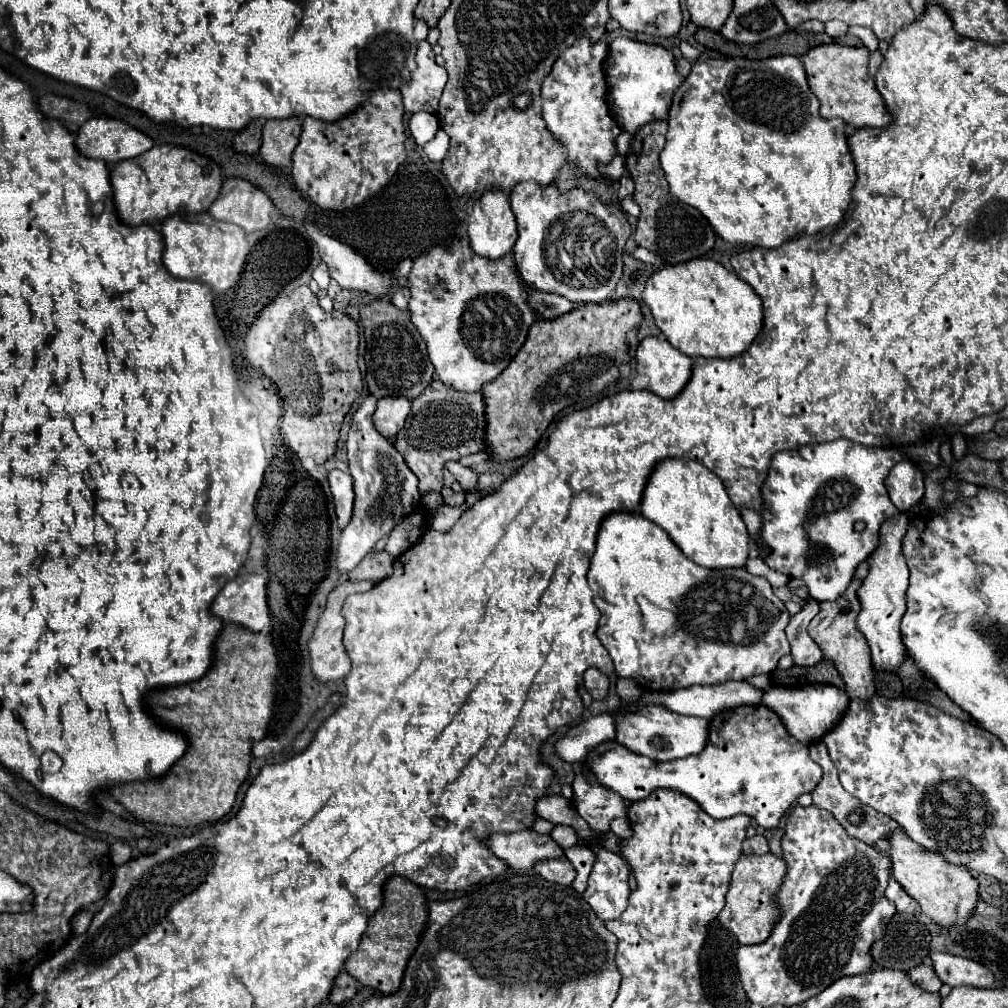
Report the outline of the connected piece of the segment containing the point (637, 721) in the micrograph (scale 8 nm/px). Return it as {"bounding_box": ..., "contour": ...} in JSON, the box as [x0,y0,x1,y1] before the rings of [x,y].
{"bounding_box":[616,706,708,760],"contour":[[[646,706],[642,710],[630,710],[616,718],[616,740],[628,750],[648,756],[652,760],[676,760],[692,754],[700,754],[708,742],[708,720],[694,716],[678,716],[664,706]]]}

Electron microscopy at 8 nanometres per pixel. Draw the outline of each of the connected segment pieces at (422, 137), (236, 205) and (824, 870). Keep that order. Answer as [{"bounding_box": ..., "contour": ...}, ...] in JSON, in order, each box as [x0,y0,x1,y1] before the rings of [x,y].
[{"bounding_box":[410,112,440,146],"contour":[[[416,112],[410,118],[410,132],[418,146],[424,146],[426,142],[430,142],[434,138],[434,134],[438,132],[438,128],[440,128],[440,124],[438,124],[436,114]]]},{"bounding_box":[208,178,272,234],"contour":[[[228,178],[222,184],[218,198],[208,208],[214,220],[238,224],[246,234],[262,230],[270,222],[272,202],[256,186],[240,178]]]},{"bounding_box":[736,806,894,1006],"contour":[[[794,806],[786,818],[786,828],[784,828],[784,836],[780,840],[782,844],[782,858],[786,862],[786,876],[780,884],[780,890],[776,890],[776,906],[780,908],[780,920],[774,924],[770,936],[766,942],[762,944],[756,944],[756,946],[746,946],[746,948],[738,948],[736,952],[736,966],[738,966],[738,974],[740,974],[740,982],[742,982],[742,988],[748,996],[748,1000],[752,1004],[760,1004],[760,1006],[774,1006],[774,1004],[782,1004],[782,1006],[792,1006],[792,1004],[802,1004],[806,1002],[808,998],[820,994],[824,988],[828,988],[834,980],[842,978],[842,976],[854,976],[854,974],[864,974],[868,972],[870,964],[872,964],[872,956],[870,956],[870,946],[882,938],[884,930],[886,930],[886,924],[890,922],[890,918],[894,916],[894,904],[890,900],[884,898],[884,890],[888,886],[888,880],[890,880],[890,858],[886,854],[880,854],[876,848],[848,836],[844,832],[844,828],[836,822],[836,818],[828,812],[828,810],[822,810],[822,808],[816,808],[816,806]]]}]

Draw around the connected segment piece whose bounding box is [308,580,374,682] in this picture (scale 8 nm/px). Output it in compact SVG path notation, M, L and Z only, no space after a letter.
M344 580L340 586L336 586L330 596L328 596L328 604L320 616L320 624L314 630L312 640L308 642L310 648L310 656L312 656L312 672L320 682L328 682L328 680L340 680L346 678L346 674L350 672L350 656L346 654L346 648L342 646L342 634L344 634L344 626L346 626L346 618L342 618L342 602L346 600L346 596L356 594L356 592L368 592L374 586L374 582L370 580L360 580L360 582L350 582Z

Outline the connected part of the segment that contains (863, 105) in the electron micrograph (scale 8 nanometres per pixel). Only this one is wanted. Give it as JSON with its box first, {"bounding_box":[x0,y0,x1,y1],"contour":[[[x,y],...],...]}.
{"bounding_box":[802,44,892,128],"contour":[[[822,44],[812,48],[806,56],[802,56],[810,90],[820,100],[820,114],[824,118],[842,118],[846,124],[854,128],[880,128],[892,122],[890,112],[886,110],[880,92],[876,90],[874,78],[868,74],[868,58],[870,52],[866,46],[842,46],[842,44]]]}

